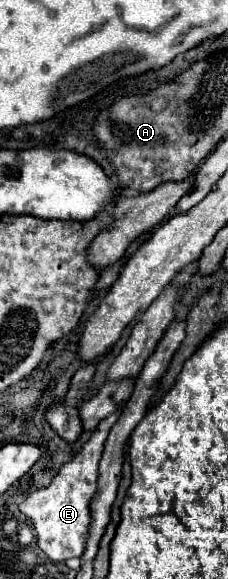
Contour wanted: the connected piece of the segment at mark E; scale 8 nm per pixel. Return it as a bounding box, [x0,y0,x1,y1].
[19,409,121,563]

